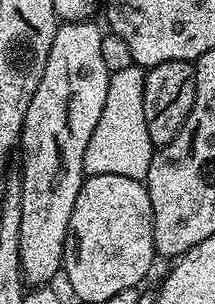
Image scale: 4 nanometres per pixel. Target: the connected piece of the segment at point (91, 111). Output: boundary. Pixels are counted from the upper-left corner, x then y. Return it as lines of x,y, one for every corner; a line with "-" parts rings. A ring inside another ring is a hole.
90,19
67,21
59,24
52,39
52,49
48,51
48,63
44,66
44,76
40,78
40,87
28,103
28,115
24,115
22,140
20,142
20,168
22,170
22,198
20,199
20,263
22,280
27,286
42,287
62,269
62,256
66,246
66,237
70,234
72,207
76,207
76,195
84,180
84,151
88,139
100,121
104,111
104,99
108,99
110,72
104,67
100,56
100,39
103,30
97,29

